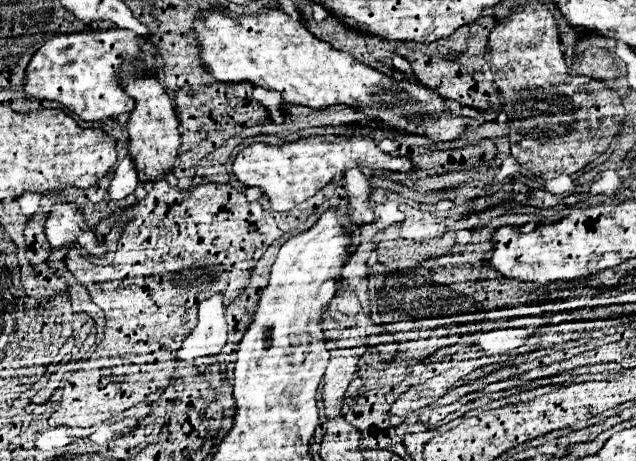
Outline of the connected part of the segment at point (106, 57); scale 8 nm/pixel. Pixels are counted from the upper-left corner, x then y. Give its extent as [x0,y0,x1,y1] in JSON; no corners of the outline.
[25,30,155,122]

